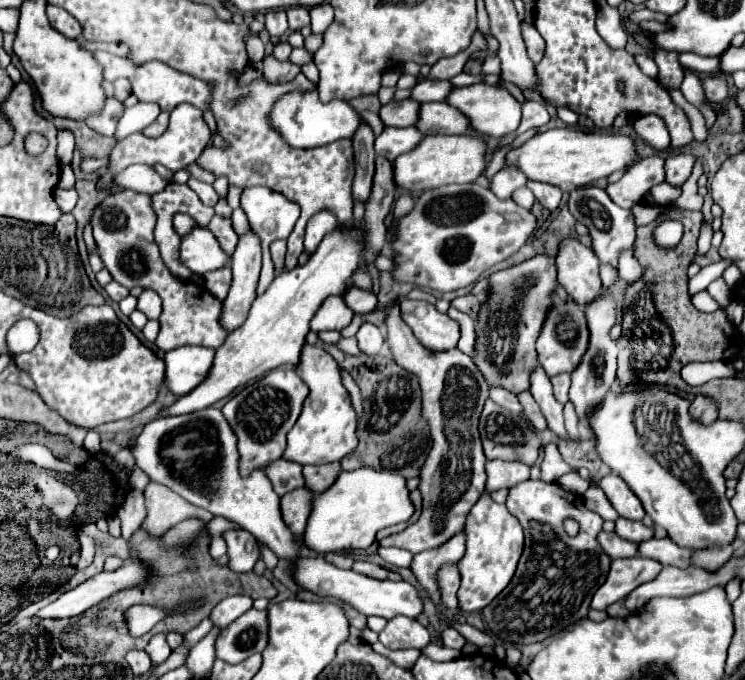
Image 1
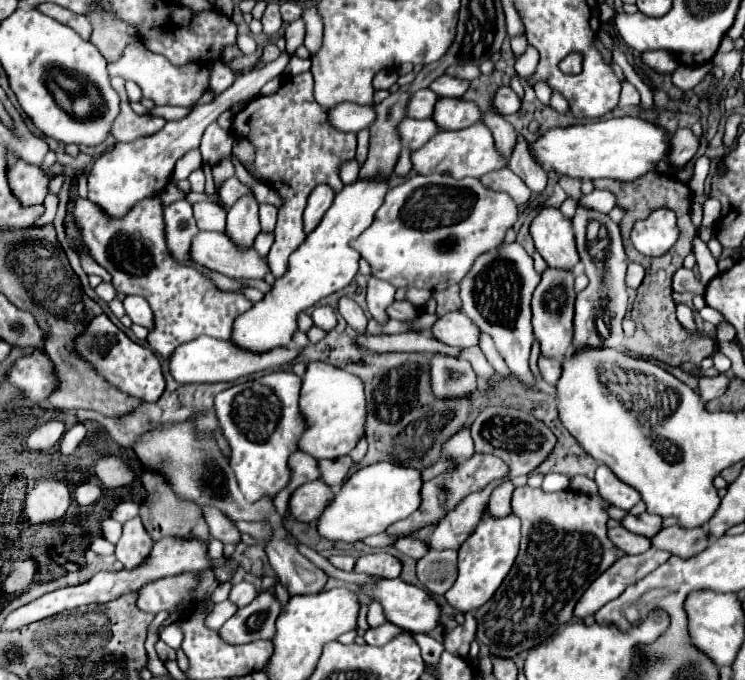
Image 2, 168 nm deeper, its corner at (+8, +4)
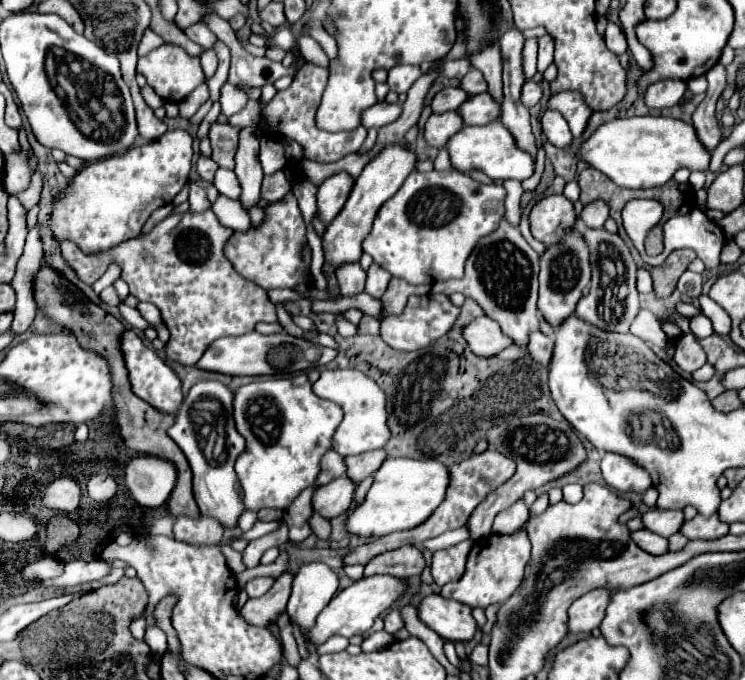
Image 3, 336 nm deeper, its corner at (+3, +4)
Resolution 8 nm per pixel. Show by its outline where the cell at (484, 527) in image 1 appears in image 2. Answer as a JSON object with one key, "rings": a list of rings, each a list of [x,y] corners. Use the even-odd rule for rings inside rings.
{"rings":[[[484,510],[480,524],[458,550],[458,578],[456,584],[444,594],[448,604],[458,612],[470,612],[488,602],[502,584],[502,580],[506,578],[506,574],[510,572],[518,556],[518,544],[520,544],[520,520],[514,514],[496,518],[488,510]]]}

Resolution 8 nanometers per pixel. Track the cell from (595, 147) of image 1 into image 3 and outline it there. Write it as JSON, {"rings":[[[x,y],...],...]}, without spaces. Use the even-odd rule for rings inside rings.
{"rings":[[[641,116],[619,118],[599,126],[581,146],[581,158],[587,160],[591,168],[609,176],[617,186],[655,188],[671,180],[679,168],[705,172],[709,168],[711,152],[701,144],[691,124],[663,116]]]}

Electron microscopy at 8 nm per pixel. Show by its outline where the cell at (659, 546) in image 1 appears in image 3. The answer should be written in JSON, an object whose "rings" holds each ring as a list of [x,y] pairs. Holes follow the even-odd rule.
{"rings":[[[719,514],[713,516],[695,516],[693,520],[685,522],[681,528],[681,534],[685,534],[689,540],[701,538],[701,540],[715,540],[725,534],[729,534],[729,524],[719,520]]]}

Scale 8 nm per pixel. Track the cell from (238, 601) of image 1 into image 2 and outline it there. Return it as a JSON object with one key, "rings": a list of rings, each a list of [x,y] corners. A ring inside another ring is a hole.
{"rings":[[[240,582],[236,586],[232,586],[232,592],[230,592],[230,600],[240,608],[240,606],[246,606],[252,598],[258,596],[258,590],[248,584],[248,582]]]}

